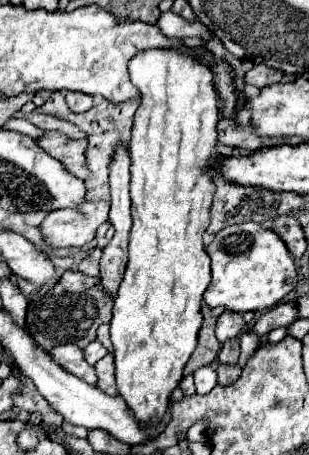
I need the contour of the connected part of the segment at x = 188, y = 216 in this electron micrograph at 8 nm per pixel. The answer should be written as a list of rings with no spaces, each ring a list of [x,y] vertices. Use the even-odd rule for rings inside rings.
[[[176,50],[140,52],[130,60],[128,70],[132,84],[140,90],[142,104],[134,118],[130,156],[120,146],[110,164],[110,190],[112,190],[110,222],[116,228],[116,234],[102,248],[100,282],[108,296],[114,296],[118,292],[114,298],[112,322],[110,322],[118,394],[126,400],[126,404],[130,406],[140,424],[152,426],[158,424],[168,410],[170,392],[182,382],[182,370],[196,348],[198,330],[202,326],[202,314],[200,314],[202,294],[210,284],[210,258],[206,256],[202,234],[210,224],[210,206],[214,196],[210,166],[212,160],[216,158],[214,146],[218,138],[216,134],[218,94],[214,90],[214,72],[206,64],[198,62],[194,56],[180,54]]]

